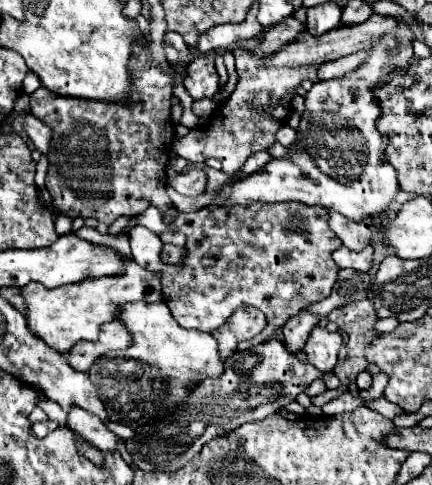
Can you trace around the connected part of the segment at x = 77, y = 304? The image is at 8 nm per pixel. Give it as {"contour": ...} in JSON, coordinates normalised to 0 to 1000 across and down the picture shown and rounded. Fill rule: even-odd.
{"contour":[[[273,522],[287,563],[250,571],[199,571],[181,584],[106,596],[93,584],[65,584],[51,592],[60,629],[65,629],[65,670],[79,691],[102,699],[130,724],[157,724],[185,699],[222,699],[231,691],[231,670],[264,662],[282,629],[306,621],[361,625],[375,621],[375,584],[370,559],[347,559],[324,551],[306,530]]]}

